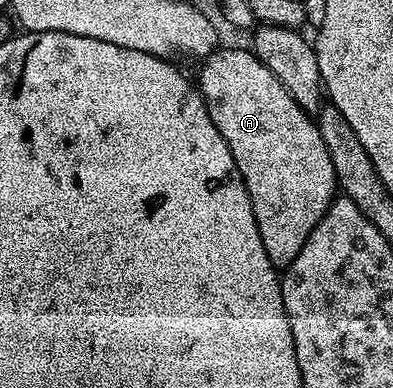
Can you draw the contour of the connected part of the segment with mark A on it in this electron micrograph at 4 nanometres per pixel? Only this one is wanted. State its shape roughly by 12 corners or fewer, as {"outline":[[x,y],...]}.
{"outline":[[248,49],[197,88],[291,265],[337,196],[316,118]]}

